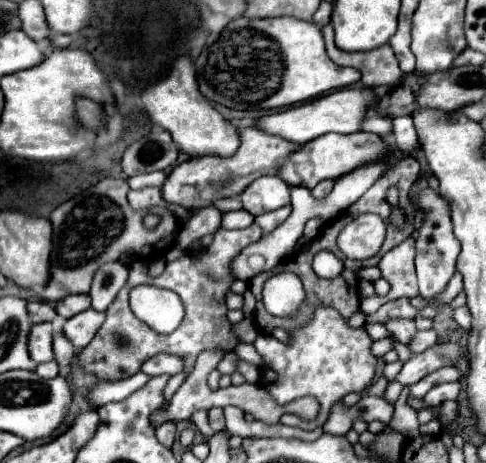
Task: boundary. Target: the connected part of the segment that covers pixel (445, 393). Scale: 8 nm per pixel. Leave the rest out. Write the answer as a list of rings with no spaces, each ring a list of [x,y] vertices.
[[[450,382],[450,384],[438,384],[434,386],[426,396],[424,396],[424,402],[428,408],[436,408],[440,406],[442,402],[446,400],[456,400],[458,394],[462,390],[462,384],[460,382]]]

